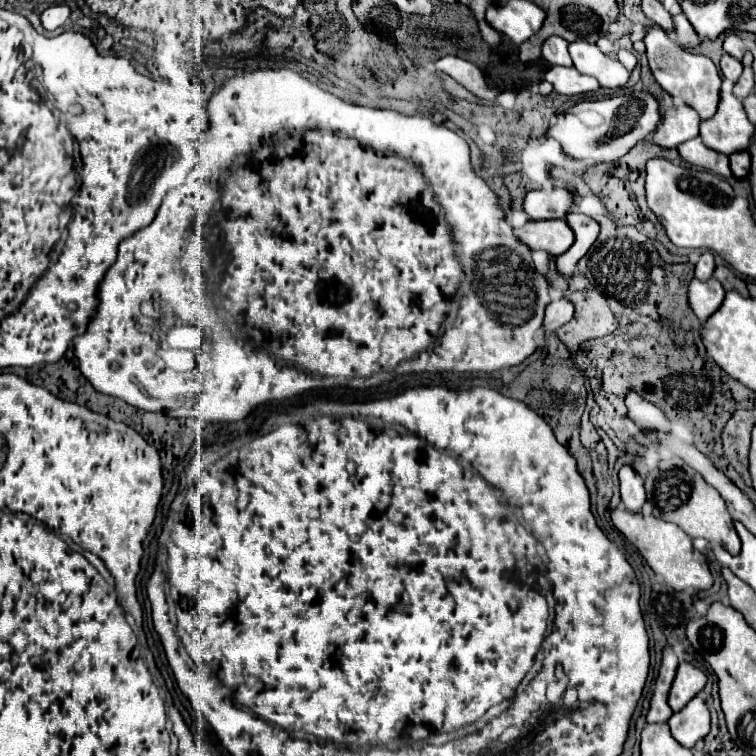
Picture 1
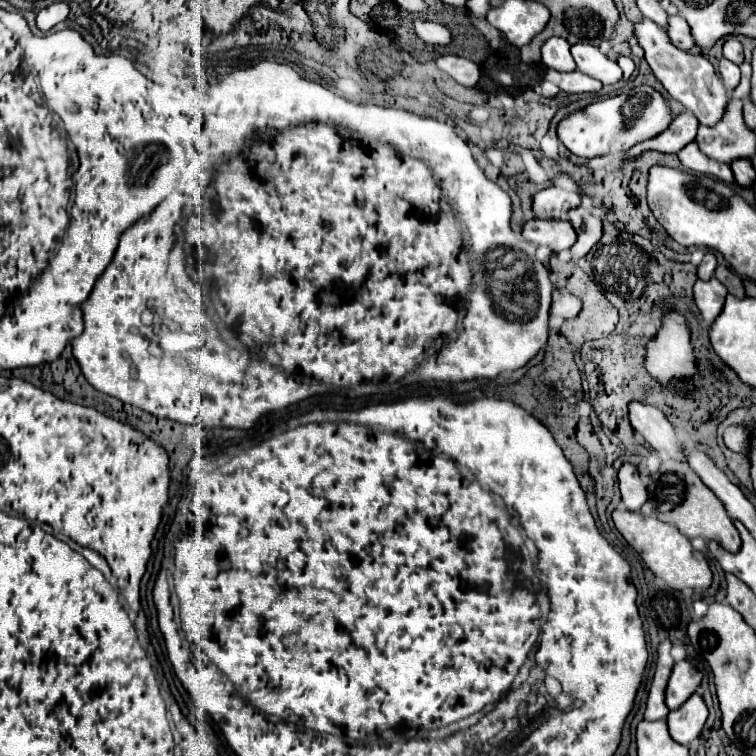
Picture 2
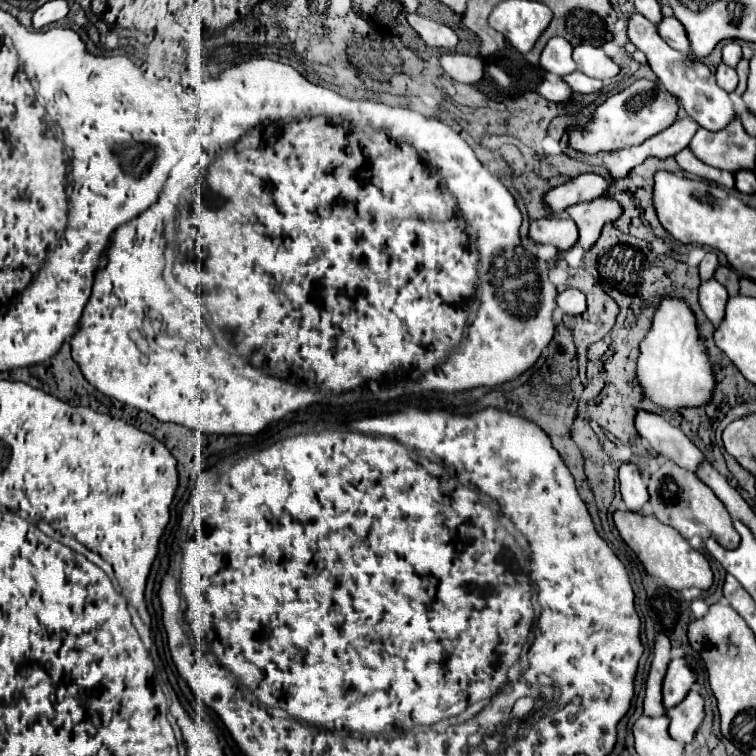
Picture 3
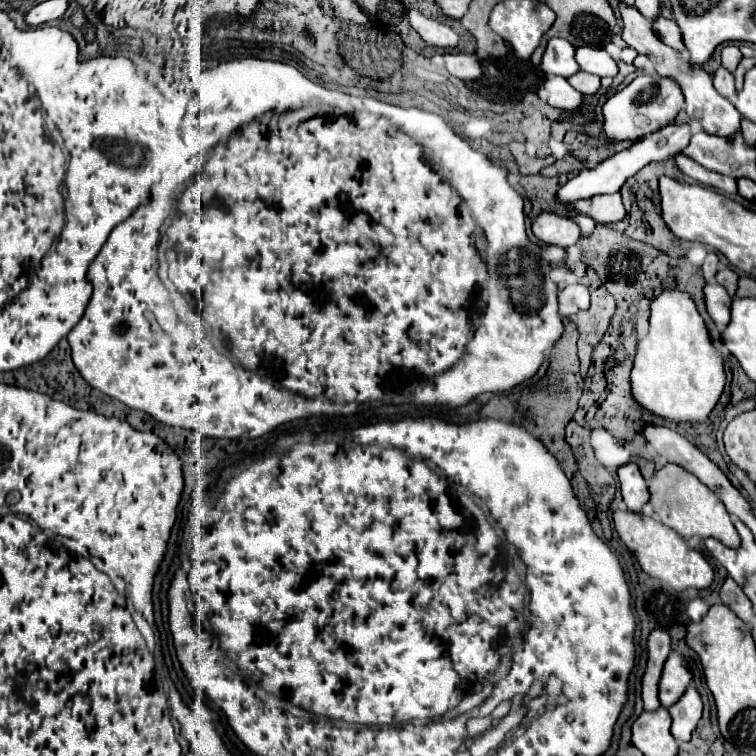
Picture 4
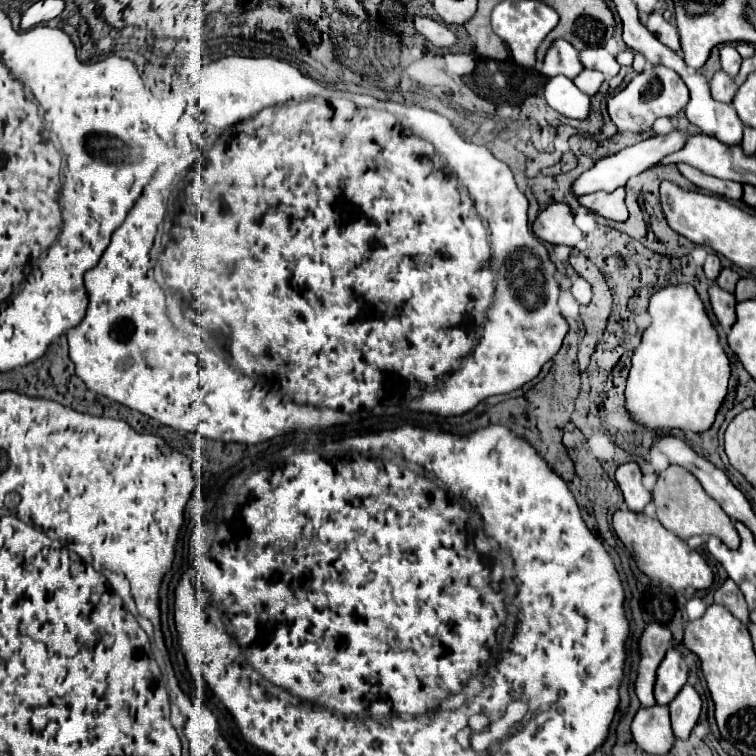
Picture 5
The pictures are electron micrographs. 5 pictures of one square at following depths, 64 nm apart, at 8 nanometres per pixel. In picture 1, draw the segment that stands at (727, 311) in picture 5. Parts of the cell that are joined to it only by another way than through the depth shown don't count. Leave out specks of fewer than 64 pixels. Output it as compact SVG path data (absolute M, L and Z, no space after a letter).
M694 278L688 284L690 308L696 312L696 316L702 322L708 316L712 316L716 312L716 308L722 306L722 300L724 300L724 288L720 282L716 282L716 278L710 278L706 282L700 282Z

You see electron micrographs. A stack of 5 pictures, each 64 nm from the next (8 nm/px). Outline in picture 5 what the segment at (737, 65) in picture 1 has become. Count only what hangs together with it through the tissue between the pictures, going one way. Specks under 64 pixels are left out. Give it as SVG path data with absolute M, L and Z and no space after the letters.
M718 70L714 74L714 78L710 80L710 86L712 86L712 96L720 102L732 102L734 94L736 94L736 86L732 84L732 78L724 72L724 70Z

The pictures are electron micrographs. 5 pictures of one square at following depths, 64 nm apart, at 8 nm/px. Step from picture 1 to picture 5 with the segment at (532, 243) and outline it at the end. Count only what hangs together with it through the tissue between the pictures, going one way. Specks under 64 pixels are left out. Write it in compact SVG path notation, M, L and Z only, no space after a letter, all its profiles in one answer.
M550 204L546 210L542 210L534 220L532 230L540 240L550 244L574 248L582 240L582 232L574 224L572 210L566 204Z

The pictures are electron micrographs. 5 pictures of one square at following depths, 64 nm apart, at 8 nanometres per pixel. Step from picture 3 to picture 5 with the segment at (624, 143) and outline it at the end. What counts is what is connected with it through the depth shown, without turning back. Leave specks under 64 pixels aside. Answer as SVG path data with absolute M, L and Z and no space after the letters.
M654 66L650 70L640 72L622 92L608 98L608 116L618 128L618 134L622 132L636 132L642 134L644 128L650 128L656 118L672 118L676 116L688 102L688 88L680 80L680 76L664 66Z

